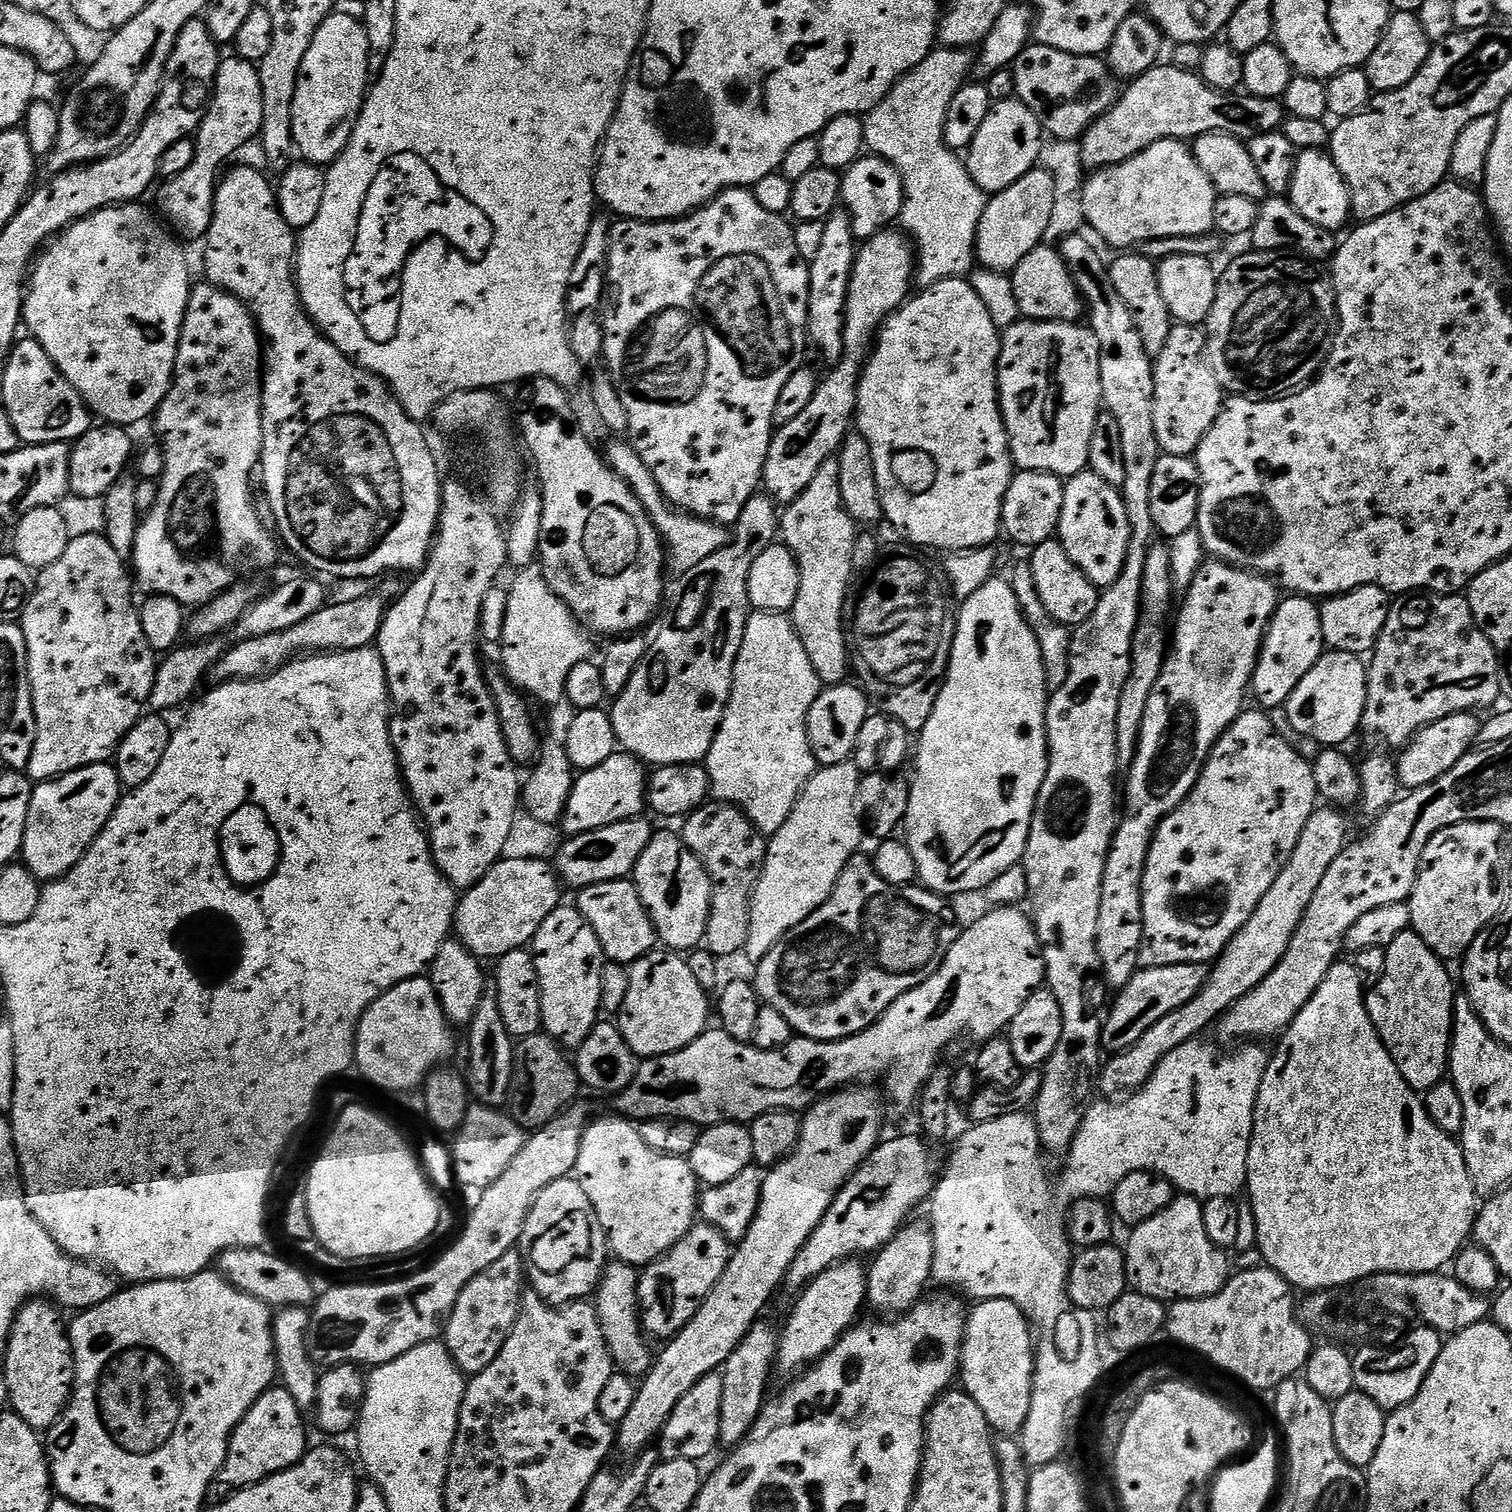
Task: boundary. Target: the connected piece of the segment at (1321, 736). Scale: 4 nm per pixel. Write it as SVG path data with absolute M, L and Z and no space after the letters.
M1325 651L1322 658L1294 686L1286 705L1286 715L1290 726L1306 738L1314 738L1322 746L1344 746L1344 743L1362 728L1366 690L1368 689L1368 669L1360 656L1349 652Z

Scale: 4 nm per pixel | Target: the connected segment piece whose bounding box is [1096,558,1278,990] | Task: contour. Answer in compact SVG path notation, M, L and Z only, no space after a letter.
M1212 558L1201 563L1191 586L1183 593L1184 605L1181 606L1180 613L1179 608L1175 613L1174 627L1170 632L1168 657L1164 659L1162 674L1158 674L1158 680L1150 690L1150 700L1146 702L1146 712L1142 714L1142 730L1138 738L1136 756L1126 770L1128 781L1125 782L1124 788L1122 784L1122 815L1115 825L1102 874L1102 902L1098 906L1096 955L1099 967L1104 967L1104 976L1112 990L1125 988L1133 974L1141 967L1140 947L1144 937L1142 878L1144 863L1152 845L1152 833L1190 795L1213 746L1222 738L1224 731L1239 718L1241 712L1245 711L1244 695L1247 697L1250 692L1252 675L1264 641L1264 631L1272 621L1272 615L1276 613L1278 595L1276 596L1275 587L1277 588L1277 585L1269 577L1253 574Z

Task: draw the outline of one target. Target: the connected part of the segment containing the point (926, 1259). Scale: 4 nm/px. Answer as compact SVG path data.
M905 1223L904 1227L896 1233L896 1236L875 1253L873 1264L867 1265L868 1270L868 1299L866 1301L869 1309L873 1308L876 1314L883 1314L888 1318L895 1318L904 1315L920 1303L925 1295L924 1287L932 1280L932 1267L934 1266L934 1238L932 1237L931 1227L927 1223L912 1224Z

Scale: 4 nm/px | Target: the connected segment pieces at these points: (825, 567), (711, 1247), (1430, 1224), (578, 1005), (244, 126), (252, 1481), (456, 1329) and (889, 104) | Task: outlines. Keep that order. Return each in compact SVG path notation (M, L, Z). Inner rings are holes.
M835 458L822 462L810 486L798 494L793 504L783 509L778 532L784 547L794 554L800 571L798 598L794 598L790 613L798 638L802 638L802 646L806 646L806 655L814 665L814 674L818 674L821 685L845 683L850 676L850 640L846 635L844 599L848 596L848 583L854 577L851 559L858 525L842 506L842 486L838 486Z
M697 1222L665 1256L659 1256L640 1272L640 1322L649 1337L667 1342L698 1314L702 1302L718 1286L718 1278L730 1262L733 1245L714 1226Z
M1344 962L1330 966L1330 970L1326 970L1326 978L1322 978L1322 986L1314 990L1314 998L1302 1006L1292 1025L1284 1029L1278 1043L1280 1045L1276 1053L1271 1053L1262 1086L1258 1090L1248 1151L1246 1200L1257 1222L1256 1248L1264 1255L1263 1263L1287 1280L1293 1289L1308 1288L1304 1290L1312 1294L1340 1288L1355 1280L1367 1281L1382 1272L1438 1272L1447 1269L1447 1264L1449 1267L1461 1248L1469 1243L1476 1226L1478 1197L1466 1170L1464 1149L1448 1133L1434 1126L1421 1093L1413 1090L1406 1078L1402 1078L1368 1013L1366 984L1364 988L1359 970Z
M559 906L542 922L542 926L539 926L538 934L532 939L530 951L538 970L543 1031L565 1049L575 1050L588 1037L588 1031L598 1022L599 1016L596 1015L601 1015L602 1012L600 995L602 994L602 970L606 957L598 942L598 934L594 934L586 918L582 918L582 914L575 906L568 906L568 908Z
M237 56L223 57L219 64L212 99L195 133L195 158L188 169L165 181L158 194L161 217L185 241L201 241L213 218L216 185L224 162L259 135L262 124L262 88L257 65Z
M282 1386L267 1388L250 1406L246 1418L238 1422L234 1434L228 1439L226 1462L218 1470L214 1482L208 1491L209 1505L226 1502L233 1492L254 1486L282 1470L297 1464L308 1451L310 1441L304 1429L305 1413L301 1412L298 1402Z
M513 1250L502 1254L502 1258L486 1266L482 1274L470 1278L462 1294L458 1294L458 1302L444 1326L443 1343L447 1344L465 1377L478 1375L494 1362L494 1358L498 1358L502 1346L506 1346L506 1338L510 1338L510 1330L514 1330L514 1322L518 1322L526 1291L526 1260L518 1253Z
M937 47L863 117L865 149L890 162L902 178L904 205L899 223L914 245L914 280L921 289L943 280L971 277L972 267L978 264L978 222L982 222L989 197L974 182L967 163L944 140L951 100L969 79L971 68L971 51Z

